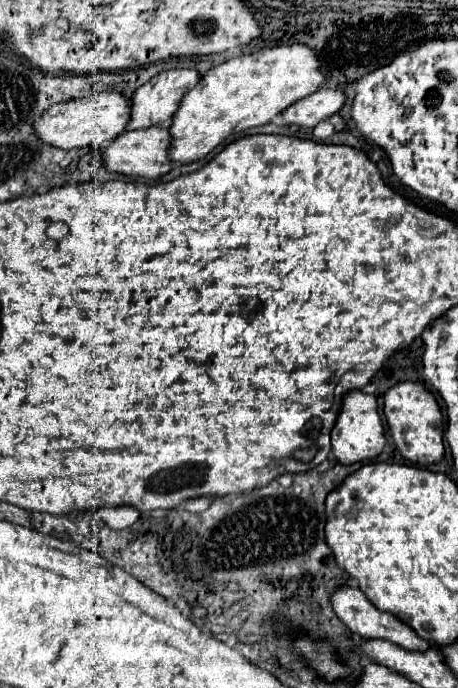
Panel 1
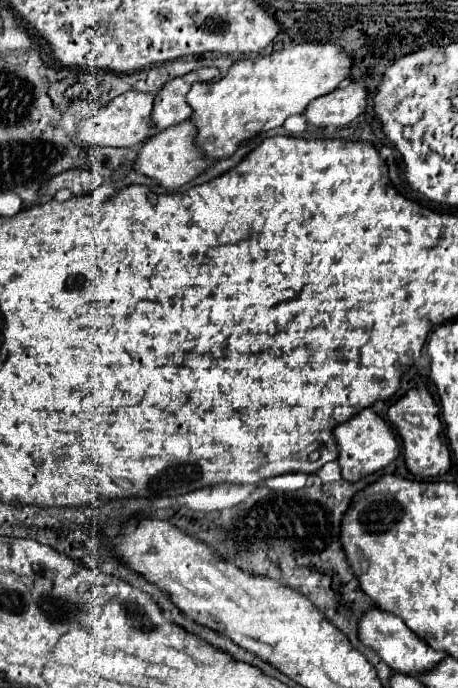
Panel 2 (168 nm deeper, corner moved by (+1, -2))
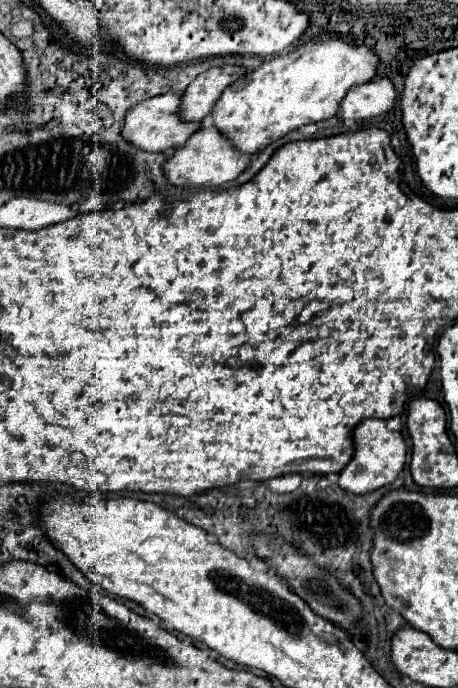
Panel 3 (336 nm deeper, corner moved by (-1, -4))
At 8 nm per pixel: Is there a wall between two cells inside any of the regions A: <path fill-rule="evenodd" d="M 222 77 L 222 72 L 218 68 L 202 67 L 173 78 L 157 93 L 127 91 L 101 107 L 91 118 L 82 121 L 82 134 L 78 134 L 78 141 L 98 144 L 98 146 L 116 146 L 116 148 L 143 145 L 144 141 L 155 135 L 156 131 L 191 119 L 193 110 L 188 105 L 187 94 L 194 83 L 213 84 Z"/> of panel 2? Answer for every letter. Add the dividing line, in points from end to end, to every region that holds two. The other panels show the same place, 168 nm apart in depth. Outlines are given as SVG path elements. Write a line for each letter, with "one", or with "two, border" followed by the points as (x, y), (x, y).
A: two, border (155, 93), (151, 122), (156, 130)

